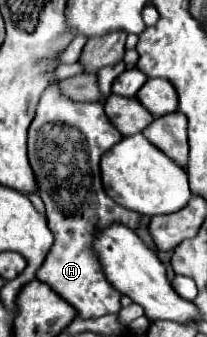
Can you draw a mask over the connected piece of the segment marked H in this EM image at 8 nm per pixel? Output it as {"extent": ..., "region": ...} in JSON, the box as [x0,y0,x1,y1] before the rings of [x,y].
{"extent":[28,81,142,319],"region":[[[50,81],[46,91],[42,93],[38,109],[36,109],[36,117],[28,129],[28,159],[30,159],[30,167],[36,175],[36,193],[44,201],[48,227],[56,237],[50,253],[46,255],[42,267],[38,269],[36,279],[48,283],[54,291],[58,291],[60,297],[64,297],[72,307],[76,307],[80,319],[96,319],[102,315],[118,313],[122,309],[122,305],[120,305],[122,293],[116,287],[112,287],[112,283],[106,279],[102,265],[98,261],[98,255],[92,249],[96,231],[106,229],[108,225],[114,225],[114,223],[128,225],[132,231],[136,231],[142,221],[140,213],[130,211],[130,209],[118,205],[116,201],[112,201],[106,195],[102,181],[100,181],[100,157],[108,149],[112,149],[120,139],[122,139],[122,133],[106,117],[104,103],[72,101],[60,93],[58,81]]]}

